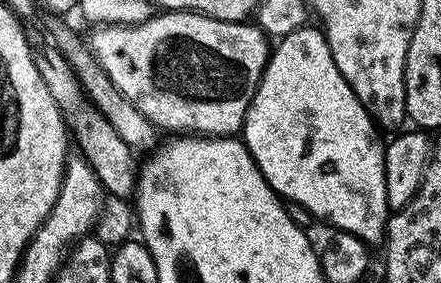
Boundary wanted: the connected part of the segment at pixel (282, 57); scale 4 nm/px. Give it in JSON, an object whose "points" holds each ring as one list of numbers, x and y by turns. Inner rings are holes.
{"points":[[306,24,301,26,295,32,287,36,276,39,269,55,269,62,265,65,265,70,261,73,261,79,257,84,257,89,253,91,253,96,249,100,249,106,245,109,245,122,243,125,243,141,251,156,257,165,257,171,264,176,267,184,274,190,285,202,294,202,303,208,314,219,322,218,325,222,330,222,333,230,342,230,351,232,359,236,369,248,375,247,385,241,385,223,389,221,391,213,387,204,387,190,385,184,385,147,382,139,377,139,379,135,378,127,375,125,372,116,363,108,363,104,355,96,351,84,343,80,343,72,335,68,335,60,331,56,331,48,327,44,324,33,316,25]]}

